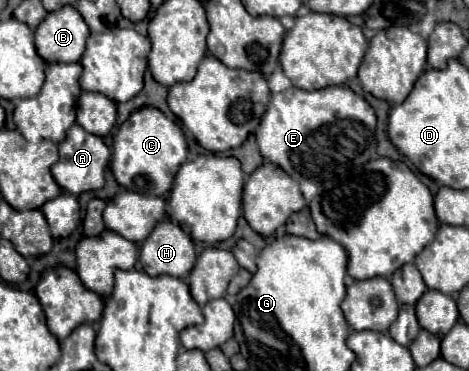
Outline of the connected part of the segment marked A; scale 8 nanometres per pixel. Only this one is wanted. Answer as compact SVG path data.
M72 125L66 141L60 143L60 159L52 167L52 175L56 177L56 183L68 193L80 195L84 191L98 191L104 185L104 171L108 161L110 149L104 145L102 137L84 131L80 125Z

